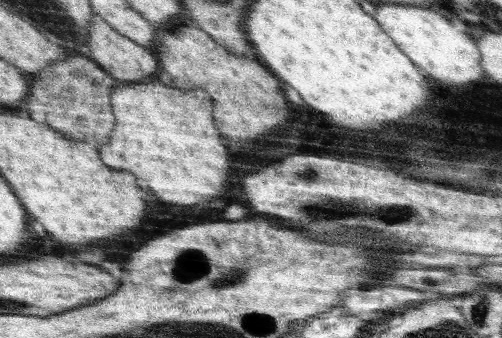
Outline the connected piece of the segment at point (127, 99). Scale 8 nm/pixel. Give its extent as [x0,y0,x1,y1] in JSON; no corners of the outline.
[100,78,230,206]

